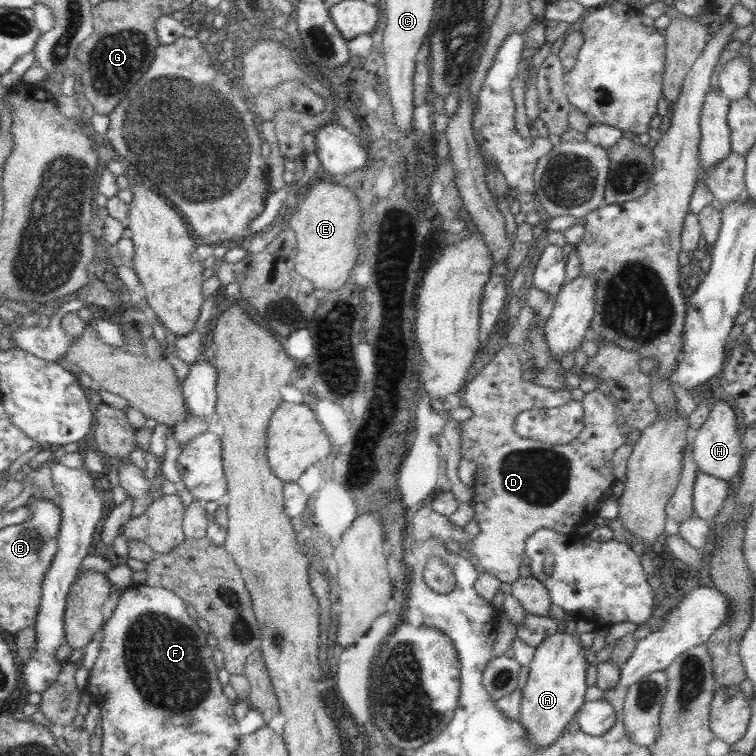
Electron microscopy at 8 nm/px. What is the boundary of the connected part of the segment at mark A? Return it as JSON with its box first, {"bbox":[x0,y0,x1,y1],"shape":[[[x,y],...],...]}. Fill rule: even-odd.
{"bbox":[518,627,591,749],"shape":[[[563,627],[562,632],[548,636],[535,647],[526,685],[520,690],[522,702],[518,719],[530,749],[548,749],[565,734],[566,726],[575,719],[588,694],[586,669],[591,657],[589,651],[580,644],[579,636],[567,633]]]}

